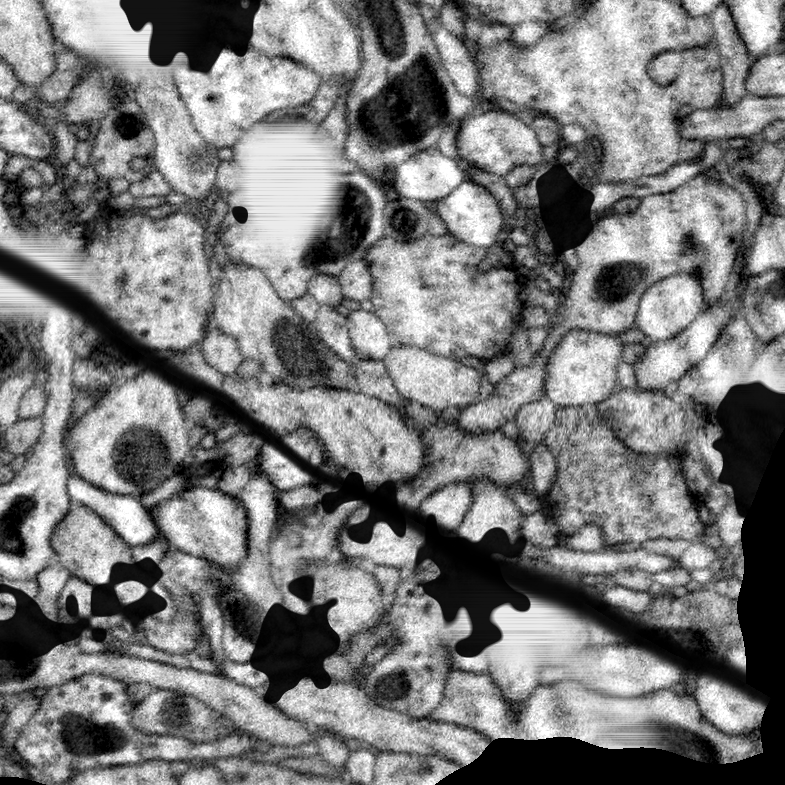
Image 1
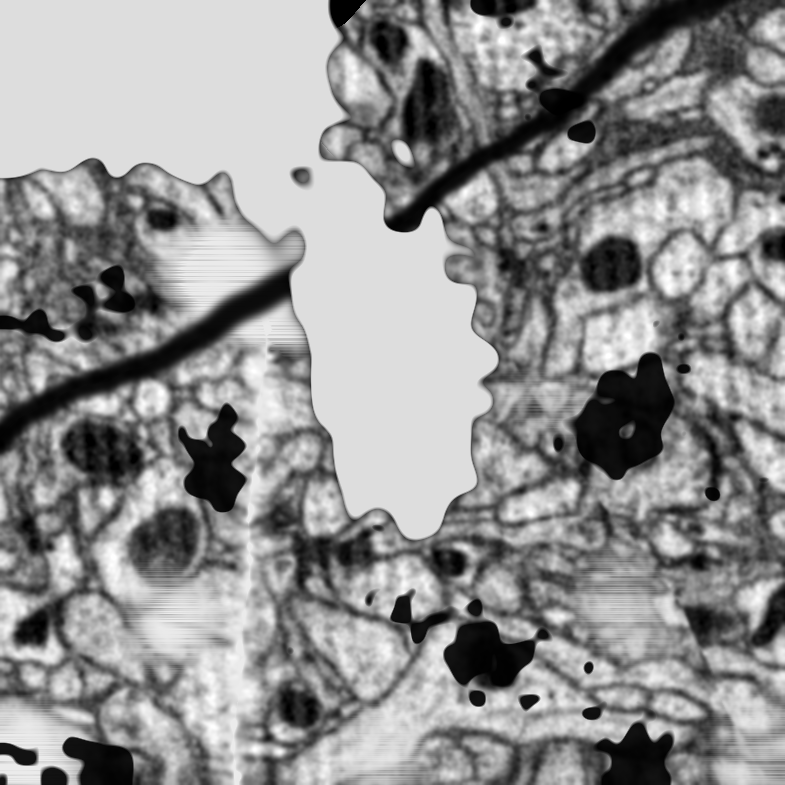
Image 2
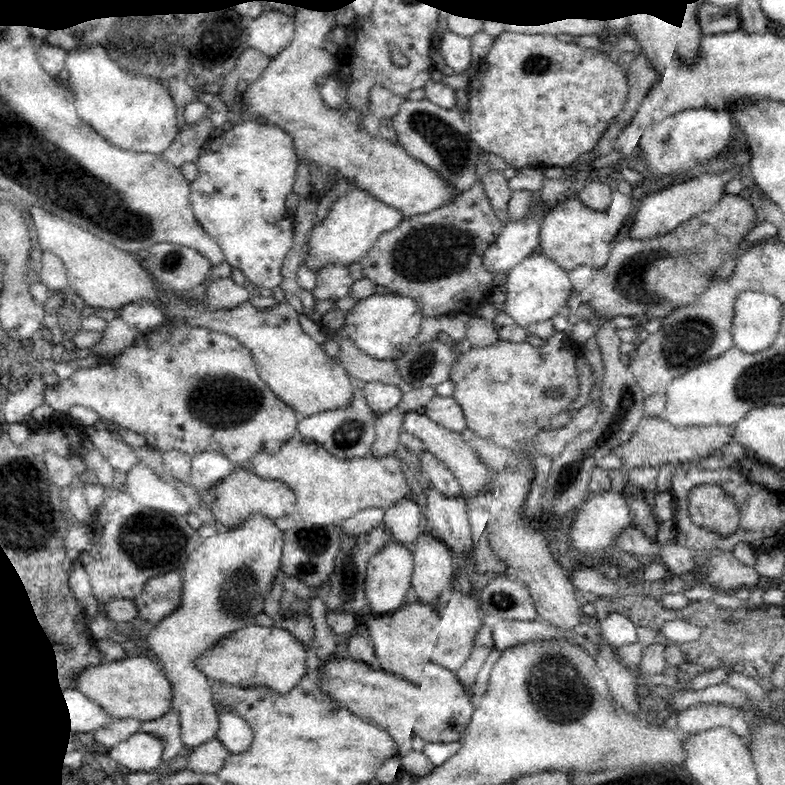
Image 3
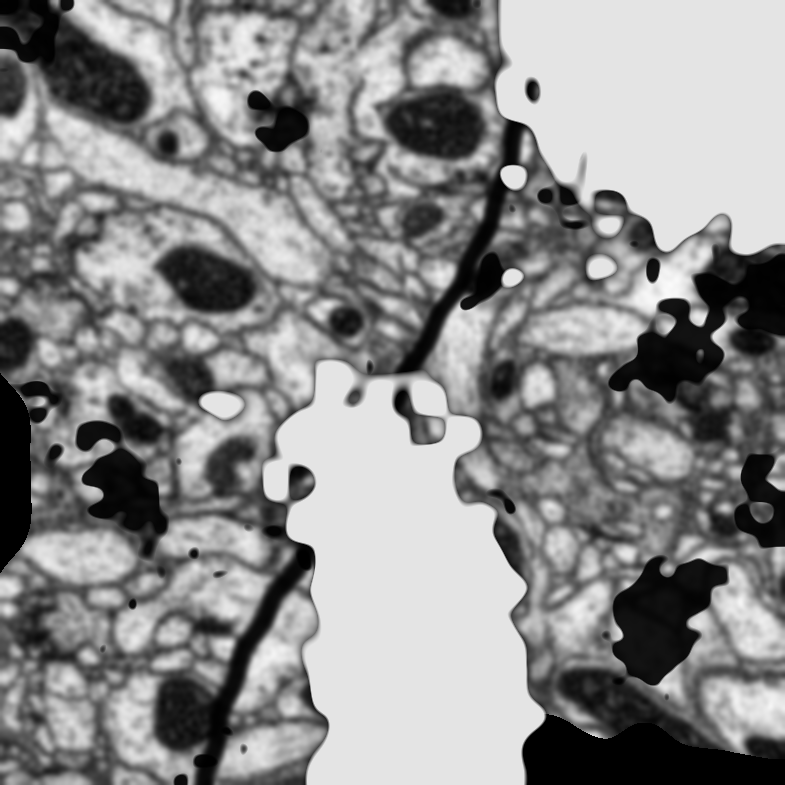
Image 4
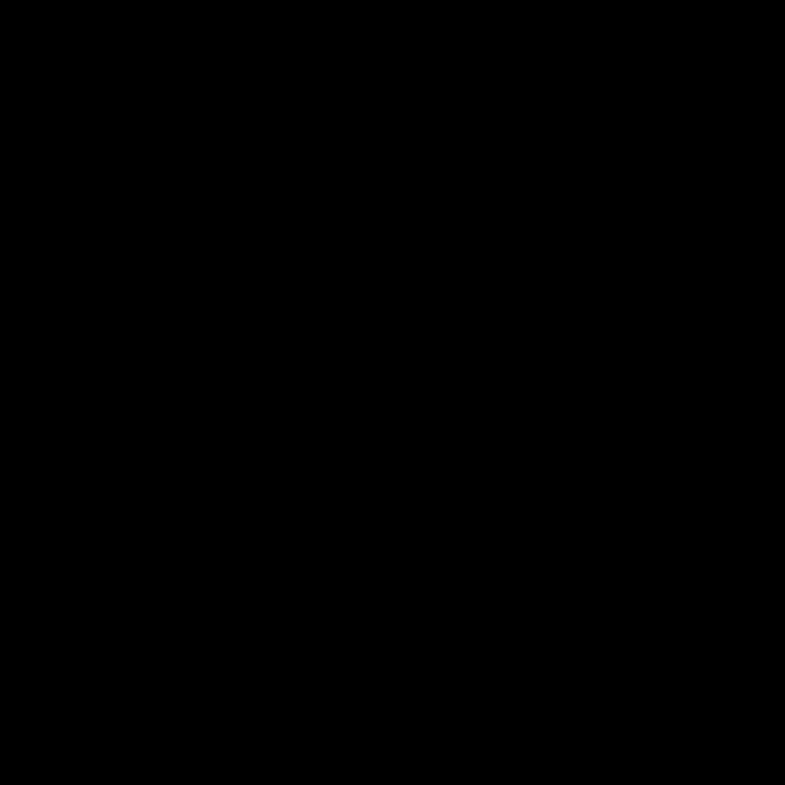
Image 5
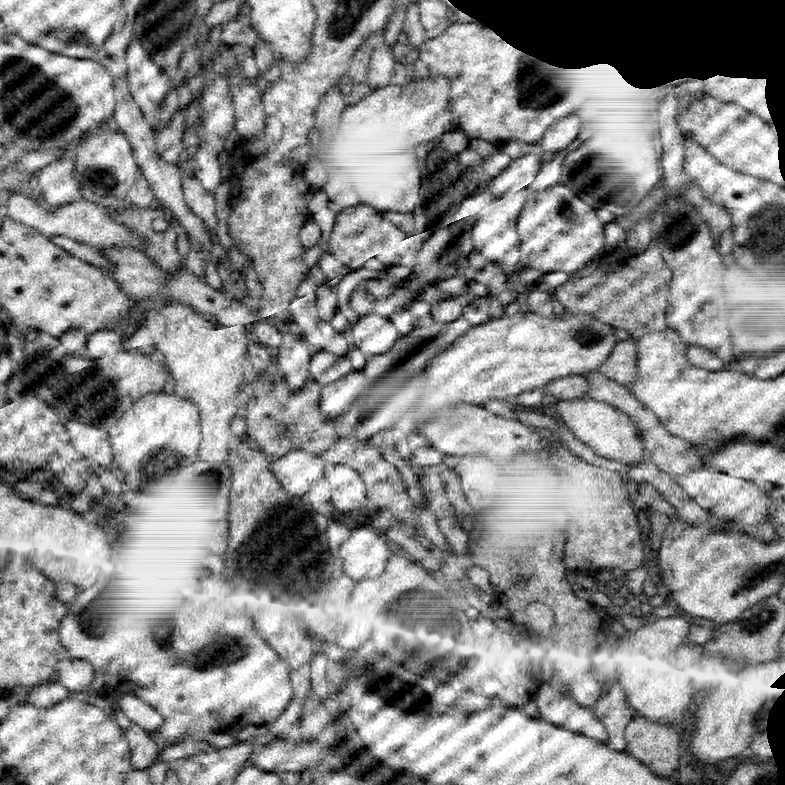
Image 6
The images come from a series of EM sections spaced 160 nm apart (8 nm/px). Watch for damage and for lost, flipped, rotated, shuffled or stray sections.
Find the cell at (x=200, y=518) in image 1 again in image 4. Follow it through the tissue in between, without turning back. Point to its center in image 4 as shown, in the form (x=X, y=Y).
(x=249, y=543)

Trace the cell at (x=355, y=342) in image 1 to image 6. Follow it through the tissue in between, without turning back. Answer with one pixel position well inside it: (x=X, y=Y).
(x=372, y=335)

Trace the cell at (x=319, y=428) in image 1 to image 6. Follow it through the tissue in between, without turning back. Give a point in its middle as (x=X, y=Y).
(x=204, y=344)

